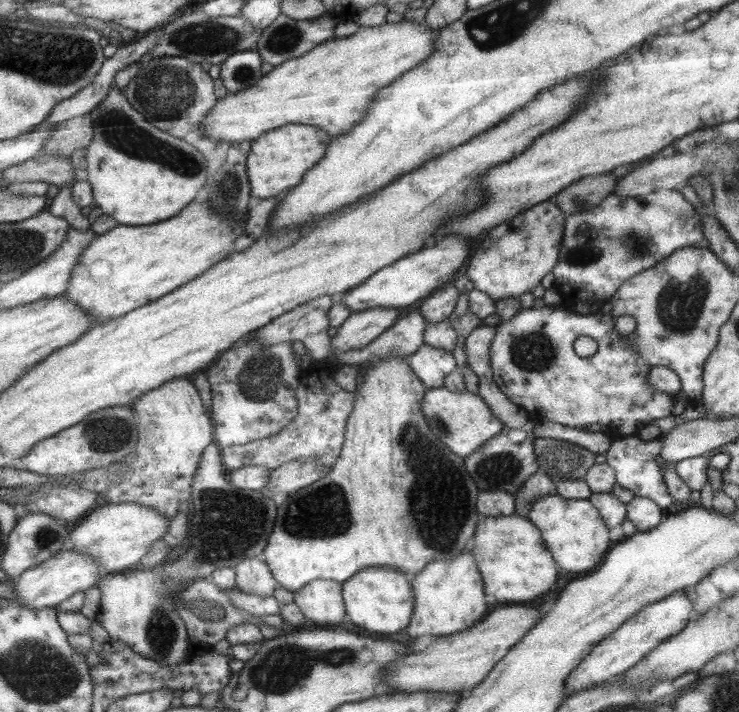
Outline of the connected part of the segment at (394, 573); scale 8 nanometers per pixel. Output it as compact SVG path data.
M372 566L358 572L345 583L345 599L349 617L362 628L378 634L396 634L402 632L410 618L414 617L416 606L415 588L410 586L406 572L394 570L388 566Z

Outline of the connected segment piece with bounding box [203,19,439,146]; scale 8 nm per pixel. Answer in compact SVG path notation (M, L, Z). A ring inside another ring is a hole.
M404 19L396 24L362 27L358 34L333 39L304 58L284 62L256 86L227 94L206 117L204 131L218 146L224 142L258 141L264 134L288 124L320 126L333 138L345 136L364 119L364 112L380 88L432 56L437 34L439 31L432 31L424 20L416 25Z

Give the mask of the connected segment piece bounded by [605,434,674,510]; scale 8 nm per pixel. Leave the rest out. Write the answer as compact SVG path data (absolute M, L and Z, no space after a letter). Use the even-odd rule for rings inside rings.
M631 434L612 441L612 445L605 455L607 456L606 463L615 470L615 478L621 488L632 492L635 497L648 498L658 507L668 510L673 504L674 498L668 493L662 468L656 461L656 456L662 453L662 445L664 445L662 436L650 442L644 442L640 437Z

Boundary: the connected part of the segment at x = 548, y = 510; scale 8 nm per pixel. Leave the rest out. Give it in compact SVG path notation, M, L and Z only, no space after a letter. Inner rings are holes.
M559 495L542 496L533 502L526 518L542 532L546 548L552 552L556 564L570 572L597 568L613 545L610 529L589 500L569 500Z

